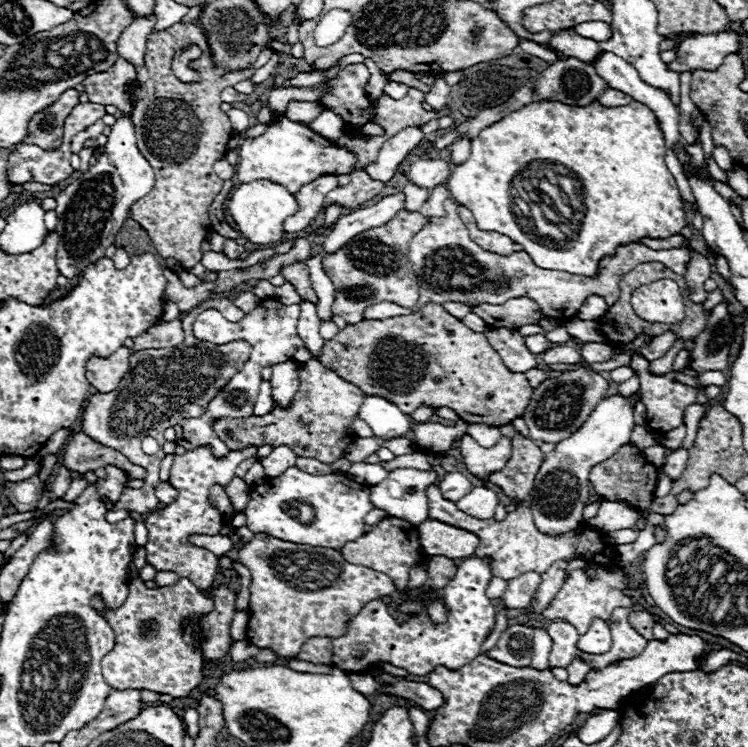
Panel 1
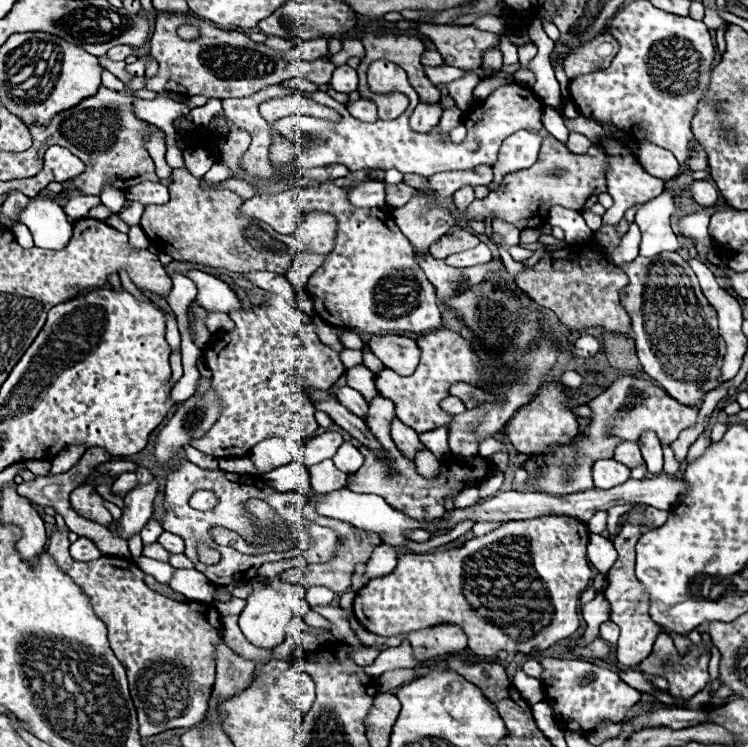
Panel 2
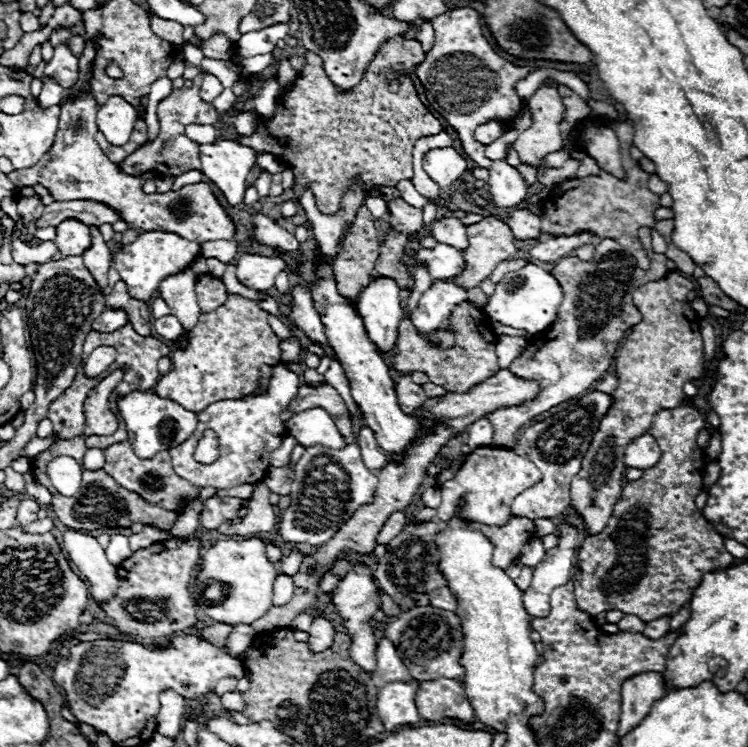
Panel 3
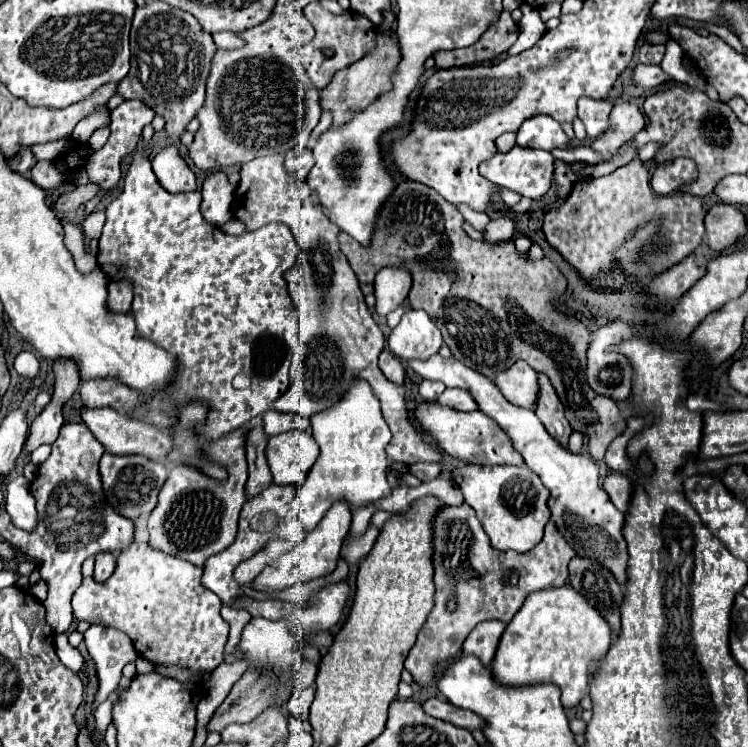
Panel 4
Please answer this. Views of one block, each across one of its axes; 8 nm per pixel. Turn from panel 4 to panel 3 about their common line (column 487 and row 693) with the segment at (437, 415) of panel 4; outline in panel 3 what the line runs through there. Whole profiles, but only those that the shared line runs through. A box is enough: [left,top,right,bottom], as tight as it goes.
[416,680,474,722]

